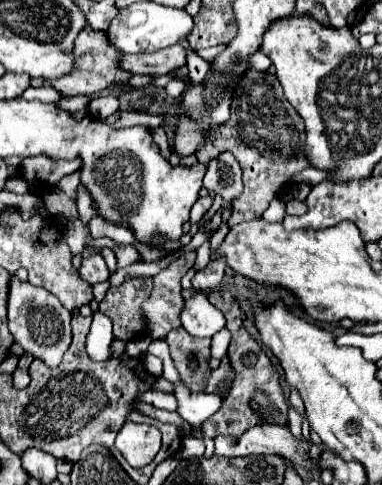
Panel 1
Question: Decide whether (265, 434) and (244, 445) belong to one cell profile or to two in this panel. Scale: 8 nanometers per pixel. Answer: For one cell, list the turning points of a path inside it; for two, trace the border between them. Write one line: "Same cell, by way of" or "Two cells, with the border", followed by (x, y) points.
Same cell, by way of (253, 437)

